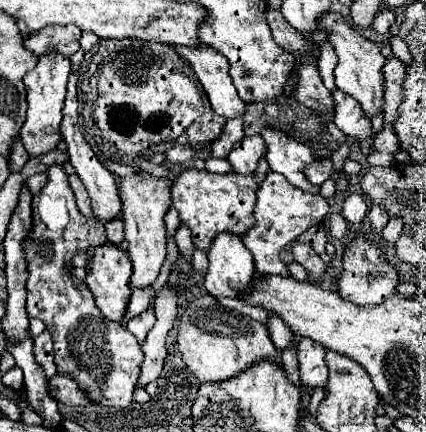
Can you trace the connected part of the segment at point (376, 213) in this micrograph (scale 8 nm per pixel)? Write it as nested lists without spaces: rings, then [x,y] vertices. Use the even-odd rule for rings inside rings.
[[[377,204],[371,206],[367,218],[369,218],[369,226],[371,226],[371,232],[373,232],[373,234],[381,234],[381,232],[383,232],[383,226],[389,222],[385,210],[383,210],[381,206],[377,206]]]

